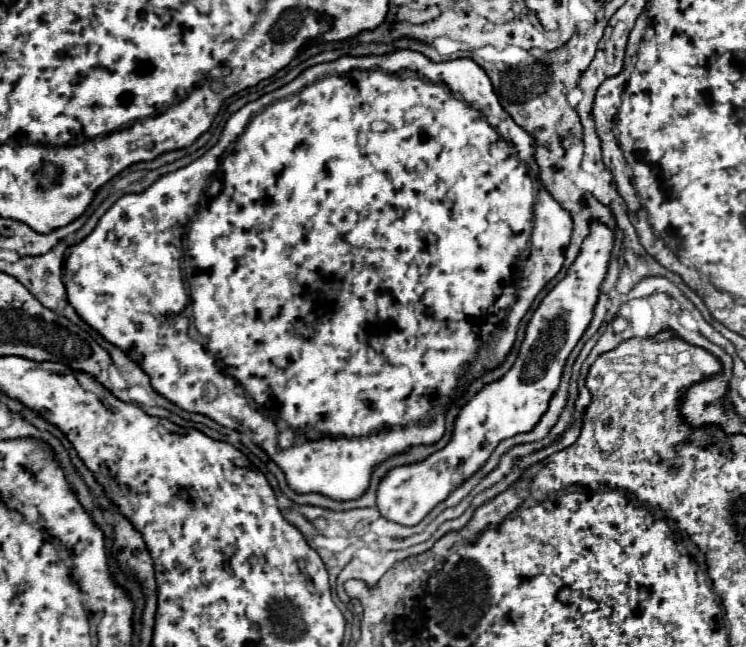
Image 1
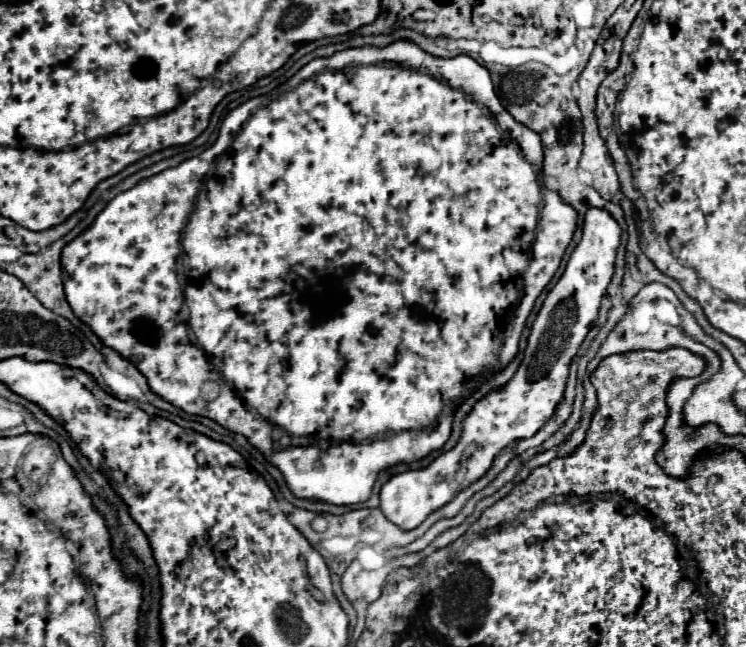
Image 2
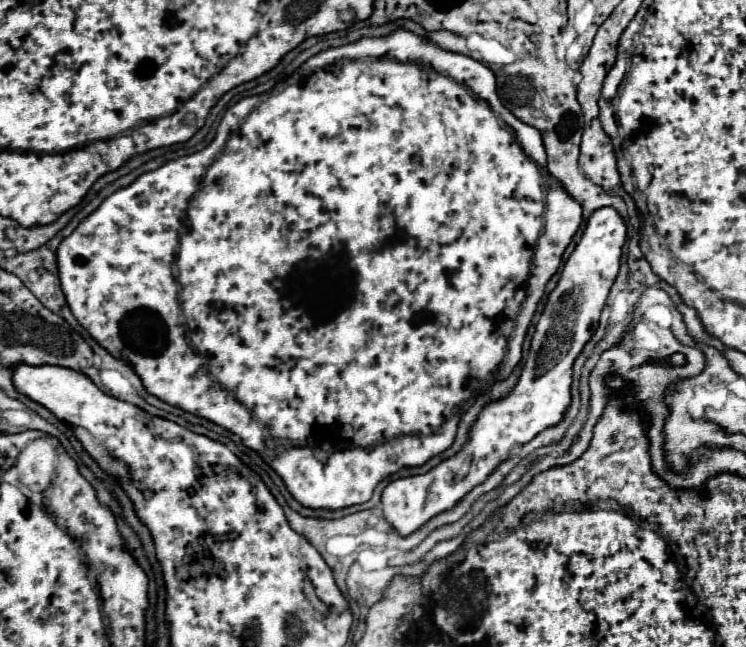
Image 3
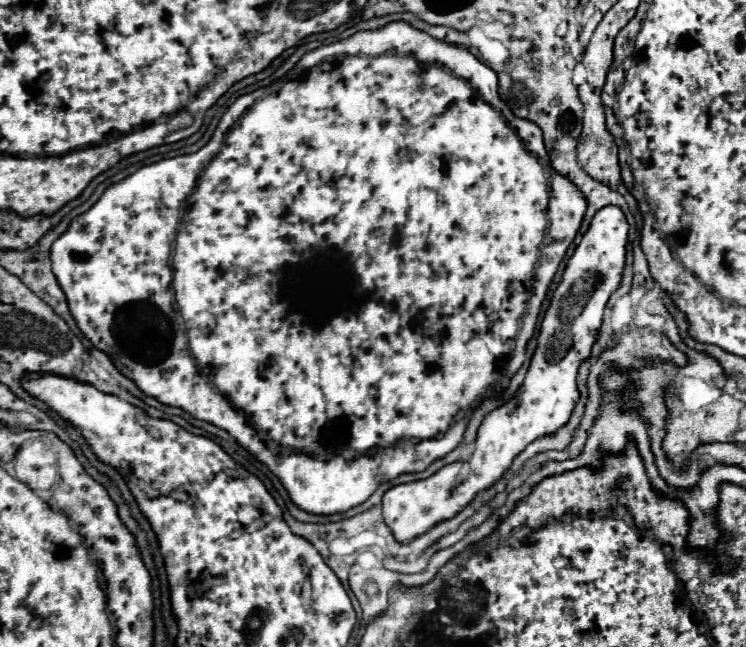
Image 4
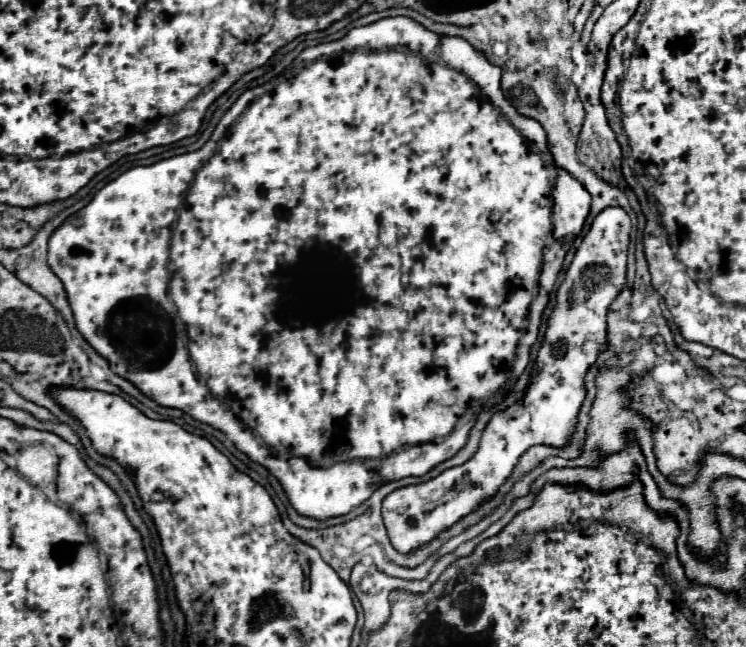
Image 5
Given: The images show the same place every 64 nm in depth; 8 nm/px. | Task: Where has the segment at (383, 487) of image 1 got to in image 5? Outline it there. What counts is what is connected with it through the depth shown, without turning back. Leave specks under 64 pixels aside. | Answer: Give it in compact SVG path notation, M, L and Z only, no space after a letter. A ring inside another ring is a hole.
M606 208L594 218L562 286L558 288L558 302L548 320L548 330L532 370L528 392L520 402L492 416L482 434L478 452L462 466L448 468L424 484L398 488L384 498L382 518L388 538L400 554L410 554L426 546L440 532L474 512L486 498L492 498L528 448L536 444L562 448L570 442L570 436L578 424L580 406L586 398L586 372L596 364L598 354L608 348L608 308L626 288L630 228L630 216L622 208Z

